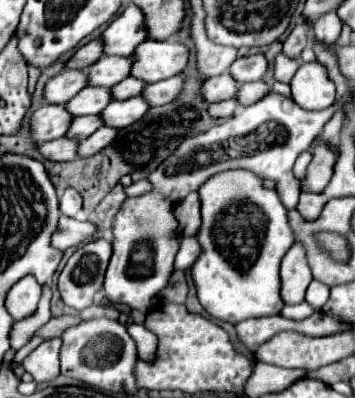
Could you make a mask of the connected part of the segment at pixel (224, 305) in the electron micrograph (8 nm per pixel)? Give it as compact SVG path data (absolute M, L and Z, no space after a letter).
M224 170L210 180L206 180L200 188L202 202L202 226L196 234L196 240L202 248L200 256L192 264L192 282L198 290L198 300L204 310L224 322L238 324L248 318L276 316L280 314L284 302L280 298L280 260L294 244L294 234L288 224L288 210L284 208L276 190L264 188L264 180L258 174L248 170Z

